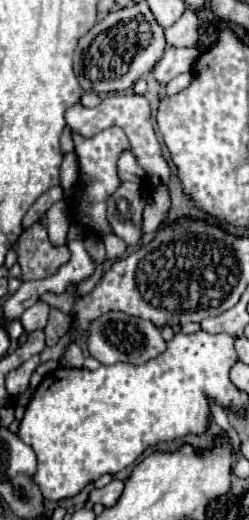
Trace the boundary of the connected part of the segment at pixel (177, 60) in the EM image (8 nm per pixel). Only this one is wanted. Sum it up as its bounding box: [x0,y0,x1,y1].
[152,48,200,84]

